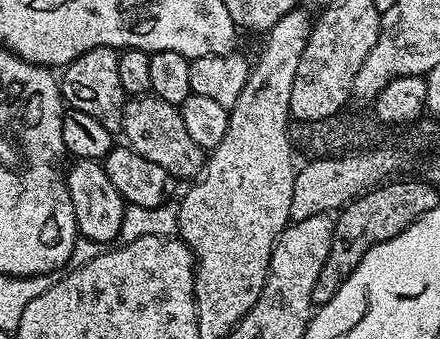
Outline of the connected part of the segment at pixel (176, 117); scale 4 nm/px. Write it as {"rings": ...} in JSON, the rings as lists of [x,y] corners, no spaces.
{"rings":[[[153,93],[136,95],[125,100],[122,109],[122,130],[126,135],[125,142],[140,157],[148,157],[160,169],[167,171],[175,180],[193,180],[202,174],[202,166],[206,163],[207,152],[202,150],[188,133],[184,125],[184,117],[179,108],[173,107],[168,101],[160,101]]]}

